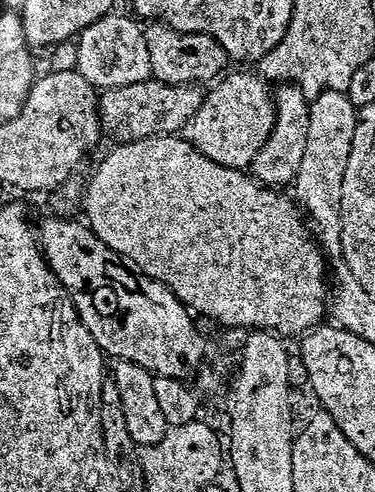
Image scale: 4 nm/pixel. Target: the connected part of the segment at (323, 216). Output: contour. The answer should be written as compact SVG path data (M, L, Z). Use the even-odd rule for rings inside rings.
M332 88L312 98L311 131L307 134L307 151L295 178L298 193L296 196L303 204L308 220L315 226L320 240L326 246L329 244L333 247L340 246L341 243L343 179L347 175L347 163L351 159L351 147L355 143L359 112L358 106L353 106L349 95L348 92Z

